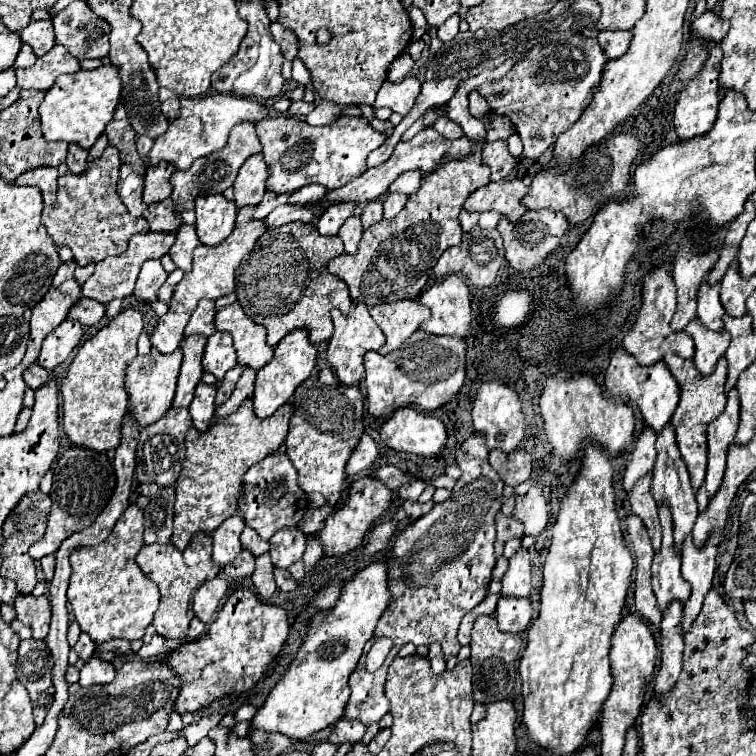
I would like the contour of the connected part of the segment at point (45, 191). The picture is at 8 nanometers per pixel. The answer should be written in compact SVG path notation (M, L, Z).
M40 167L40 169L30 169L22 173L14 183L16 185L36 185L42 191L44 205L52 205L56 197L56 179L58 171L52 167Z

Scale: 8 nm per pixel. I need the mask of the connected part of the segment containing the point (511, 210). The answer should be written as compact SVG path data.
M504 179L498 183L488 183L466 199L464 209L476 213L498 211L514 223L526 213L526 209L520 203L526 193L528 185L524 185L522 179Z

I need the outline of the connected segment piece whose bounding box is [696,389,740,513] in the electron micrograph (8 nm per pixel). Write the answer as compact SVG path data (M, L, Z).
M734 389L728 393L728 403L724 413L708 427L708 471L706 471L706 481L696 493L700 513L708 509L708 503L712 501L712 497L718 493L722 485L728 445L732 443L734 433L738 429L738 421L740 421L738 413L740 413L740 403Z

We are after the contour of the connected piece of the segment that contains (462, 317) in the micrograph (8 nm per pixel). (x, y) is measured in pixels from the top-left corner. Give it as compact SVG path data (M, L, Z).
M448 275L430 287L426 293L422 293L420 301L432 311L432 317L422 323L422 331L452 337L464 337L470 331L470 291L458 275Z

